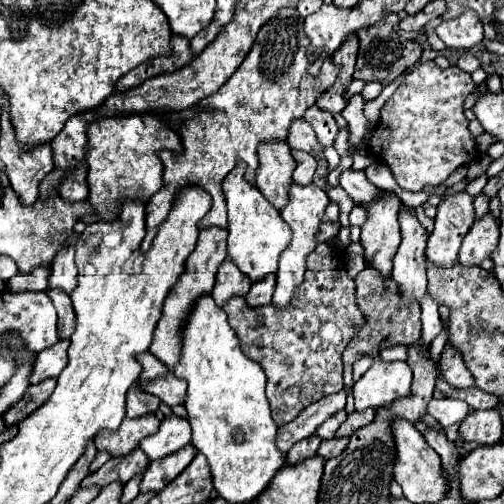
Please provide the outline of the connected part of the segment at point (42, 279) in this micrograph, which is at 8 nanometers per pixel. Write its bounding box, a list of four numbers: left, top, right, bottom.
[19,266,49,290]

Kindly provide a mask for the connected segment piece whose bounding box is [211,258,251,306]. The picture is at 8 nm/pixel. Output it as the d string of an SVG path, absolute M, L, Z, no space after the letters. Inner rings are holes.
M225 258L223 264L219 266L217 282L215 282L211 296L217 302L217 306L223 306L235 294L245 296L249 288L251 288L251 280L233 264L231 258Z

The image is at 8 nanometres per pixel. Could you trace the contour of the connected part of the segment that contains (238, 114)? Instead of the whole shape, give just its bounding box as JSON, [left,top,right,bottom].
[141,8,339,250]

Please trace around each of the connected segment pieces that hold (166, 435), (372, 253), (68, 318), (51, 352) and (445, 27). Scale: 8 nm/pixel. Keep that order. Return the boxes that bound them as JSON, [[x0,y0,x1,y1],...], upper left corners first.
[[139,414,191,460],[361,190,401,276],[47,288,75,338],[31,340,69,384],[435,10,483,50]]

